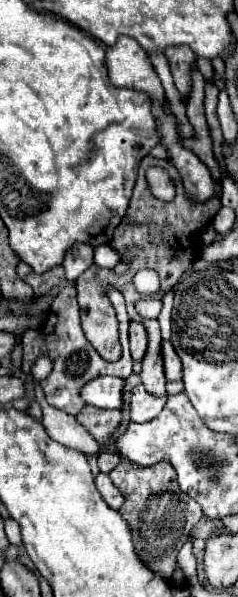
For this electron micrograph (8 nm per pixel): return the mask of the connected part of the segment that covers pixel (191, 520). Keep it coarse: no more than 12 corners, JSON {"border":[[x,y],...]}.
{"border":[[120,463],[138,557],[170,577],[202,509],[174,467]]}

